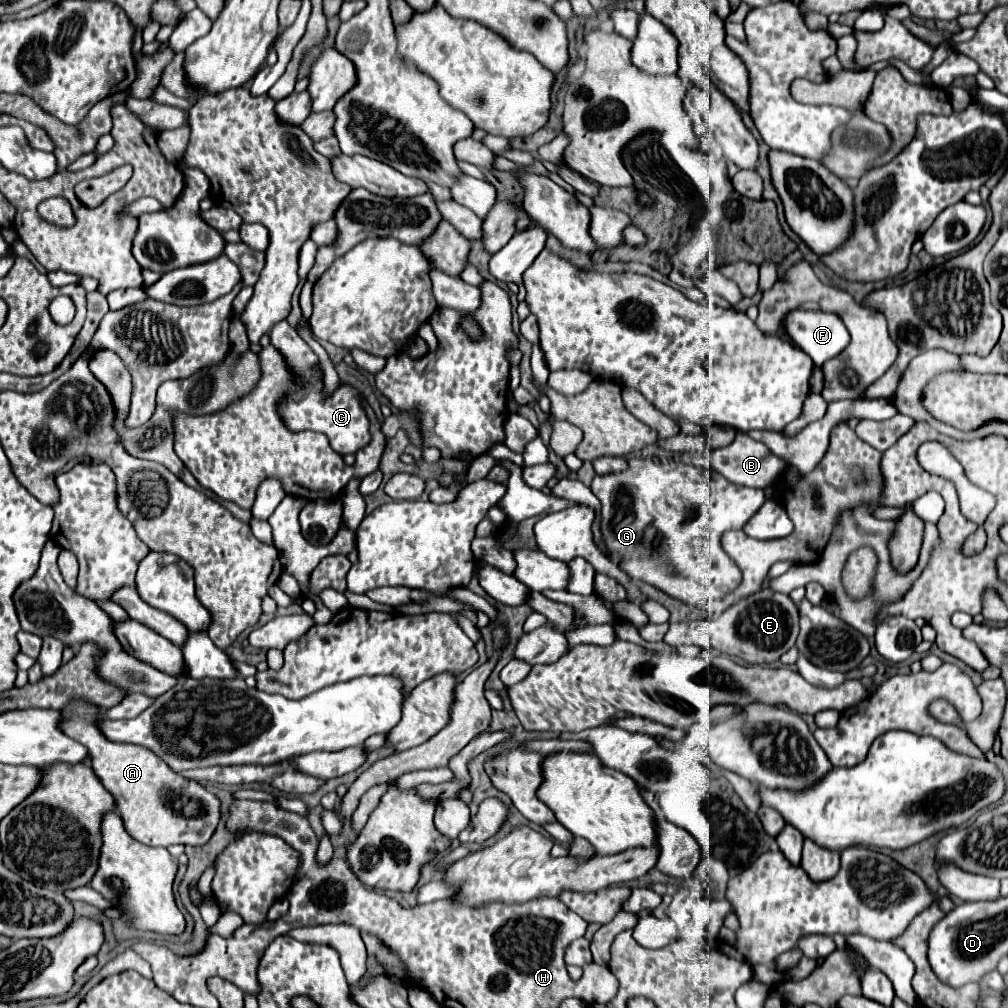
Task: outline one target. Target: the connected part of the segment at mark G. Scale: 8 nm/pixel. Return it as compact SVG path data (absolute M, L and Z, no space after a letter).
M644 458L628 460L630 468L618 474L594 476L590 490L602 504L600 534L610 556L616 556L620 570L630 578L656 586L668 596L690 604L702 606L714 600L722 600L742 582L740 568L722 548L722 534L728 530L742 530L748 520L766 502L764 492L756 488L744 488L728 482L714 470L700 470L684 464L656 464Z

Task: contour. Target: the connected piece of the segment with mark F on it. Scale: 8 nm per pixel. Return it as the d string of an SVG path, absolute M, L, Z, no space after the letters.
M794 310L786 320L790 338L814 360L816 366L836 358L836 354L840 354L850 342L850 334L836 314Z

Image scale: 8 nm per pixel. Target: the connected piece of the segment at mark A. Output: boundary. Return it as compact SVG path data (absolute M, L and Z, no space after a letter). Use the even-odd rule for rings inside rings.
M84 700L70 702L64 710L64 732L76 742L84 744L90 752L90 764L104 784L104 788L116 800L116 812L124 818L126 830L142 844L148 846L172 846L172 844L206 844L222 818L220 800L208 792L202 784L186 780L178 772L170 770L156 754L142 746L108 742L100 730L94 726L98 720L98 710L94 704ZM178 804L178 808L176 808ZM178 810L178 812L176 812Z

